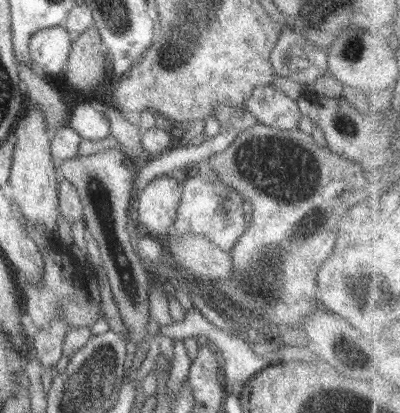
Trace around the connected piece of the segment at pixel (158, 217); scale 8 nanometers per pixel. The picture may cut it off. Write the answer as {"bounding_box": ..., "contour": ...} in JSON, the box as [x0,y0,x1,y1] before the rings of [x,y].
{"bounding_box":[136,175,182,238],"contour":[[[171,175],[152,179],[138,192],[136,215],[149,235],[162,238],[171,233],[182,196],[182,183]]]}

